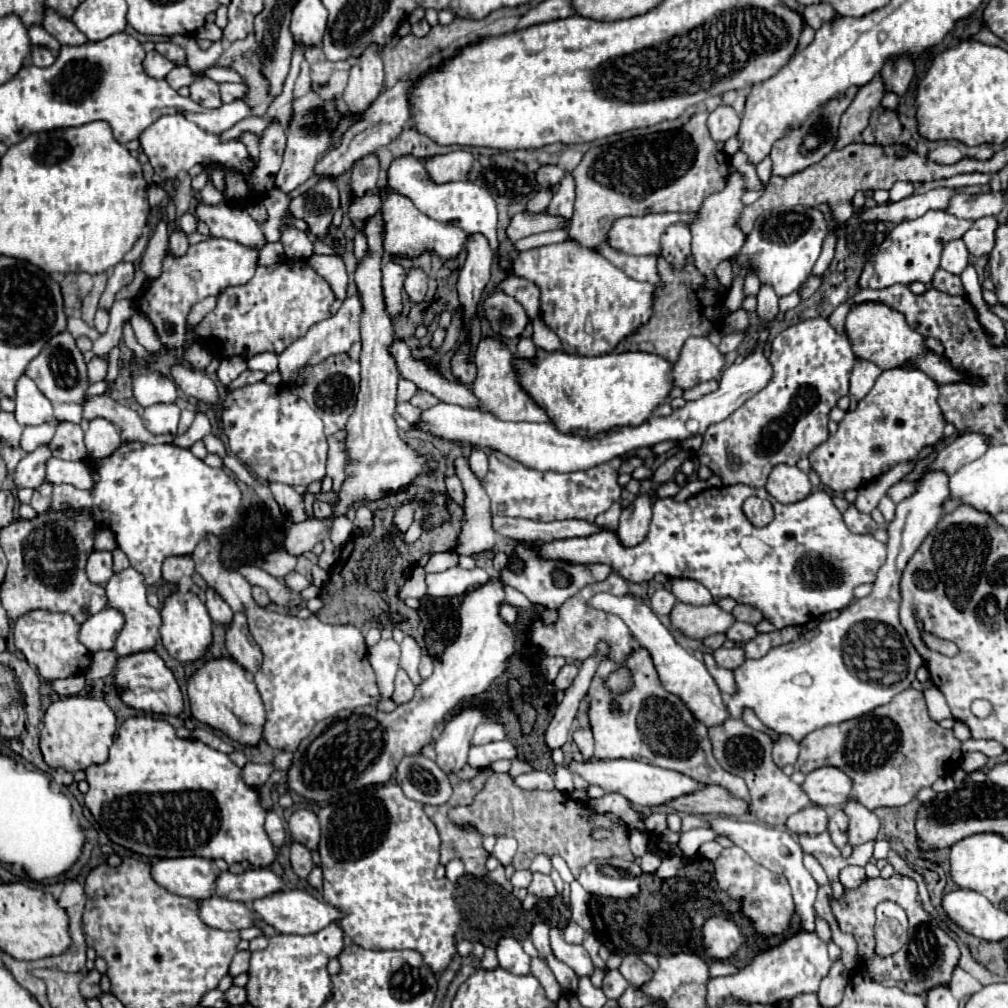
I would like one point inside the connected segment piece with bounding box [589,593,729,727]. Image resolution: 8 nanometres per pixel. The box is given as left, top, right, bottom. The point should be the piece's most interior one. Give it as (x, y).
(681, 673)

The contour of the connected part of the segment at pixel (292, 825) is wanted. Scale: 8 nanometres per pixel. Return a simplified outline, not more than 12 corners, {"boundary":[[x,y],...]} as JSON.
{"boundary":[[297,809],[287,821],[293,841],[317,849],[319,819]]}

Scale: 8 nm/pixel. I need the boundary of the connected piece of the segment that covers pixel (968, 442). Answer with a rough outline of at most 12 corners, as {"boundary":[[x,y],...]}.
{"boundary":[[965,433],[937,455],[931,469],[951,475],[989,449],[987,435]]}

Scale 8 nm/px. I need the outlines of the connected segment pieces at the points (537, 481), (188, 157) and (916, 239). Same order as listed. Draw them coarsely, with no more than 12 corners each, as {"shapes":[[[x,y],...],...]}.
{"shapes":[[[493,451],[493,515],[593,521],[621,501],[621,459],[535,471]],[[179,113],[161,115],[139,141],[159,179],[217,161],[251,175],[237,139],[221,143]],[[947,211],[893,227],[859,287],[929,283],[943,243],[973,221]]]}

